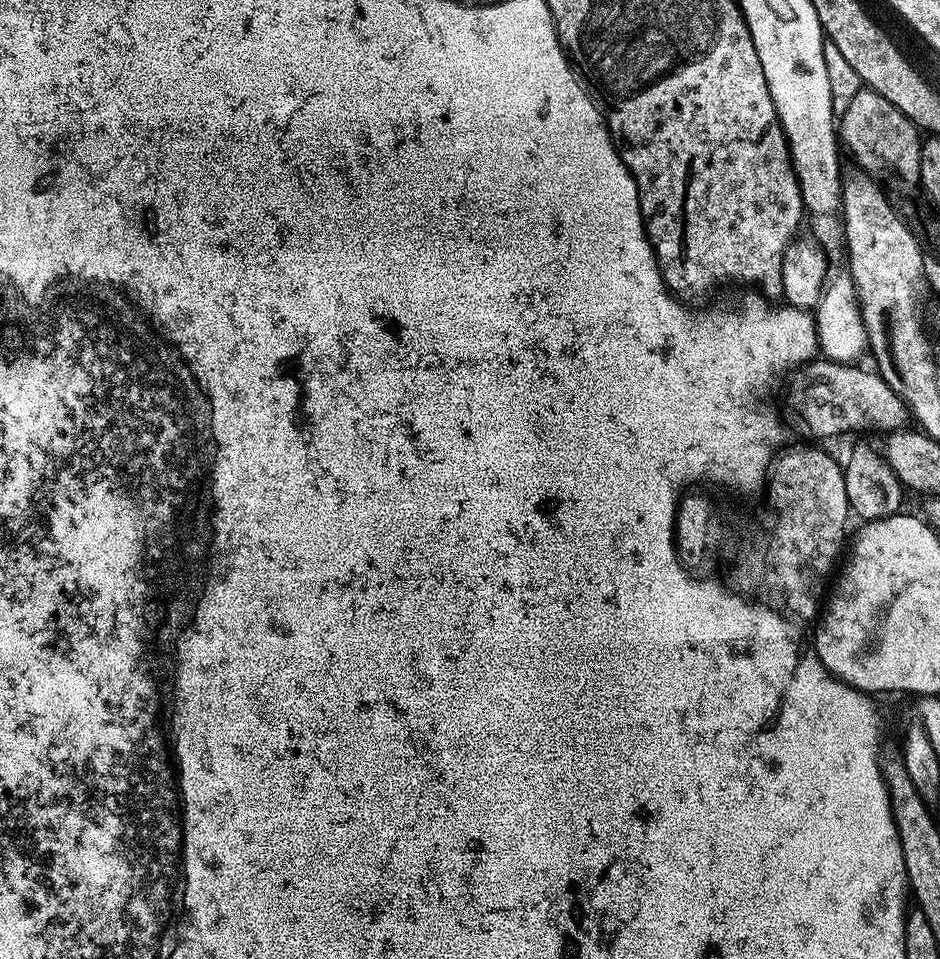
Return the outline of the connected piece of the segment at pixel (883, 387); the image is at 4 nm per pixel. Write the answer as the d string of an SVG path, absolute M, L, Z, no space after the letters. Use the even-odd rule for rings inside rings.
M814 358L787 373L787 394L784 408L794 429L812 438L832 438L862 429L867 422L884 432L905 427L910 420L910 409L887 380L877 371L860 368L858 364L842 364L827 358Z

